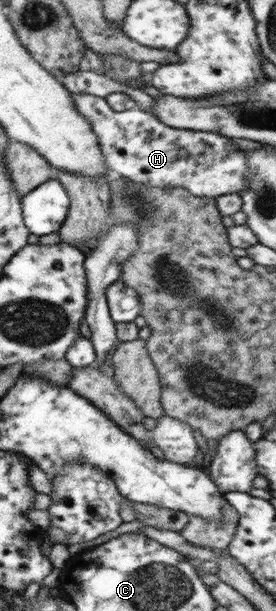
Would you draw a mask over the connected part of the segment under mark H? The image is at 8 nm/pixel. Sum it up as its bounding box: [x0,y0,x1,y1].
[74,94,247,198]

